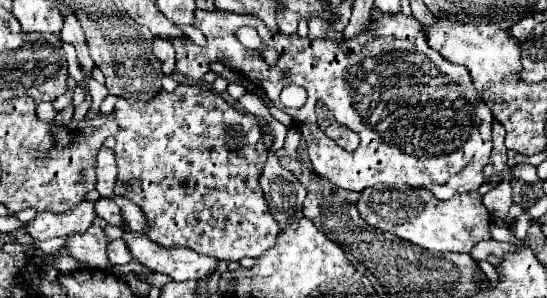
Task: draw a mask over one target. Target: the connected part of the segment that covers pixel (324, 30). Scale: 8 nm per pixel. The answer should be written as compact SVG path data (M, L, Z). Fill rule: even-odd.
M310 18L308 20L308 28L310 28L310 38L314 40L314 38L330 38L330 40L336 40L336 42L340 42L344 36L342 36L342 32L336 32L334 28L332 28L332 24L330 22L326 22L326 20L322 20L322 18Z

